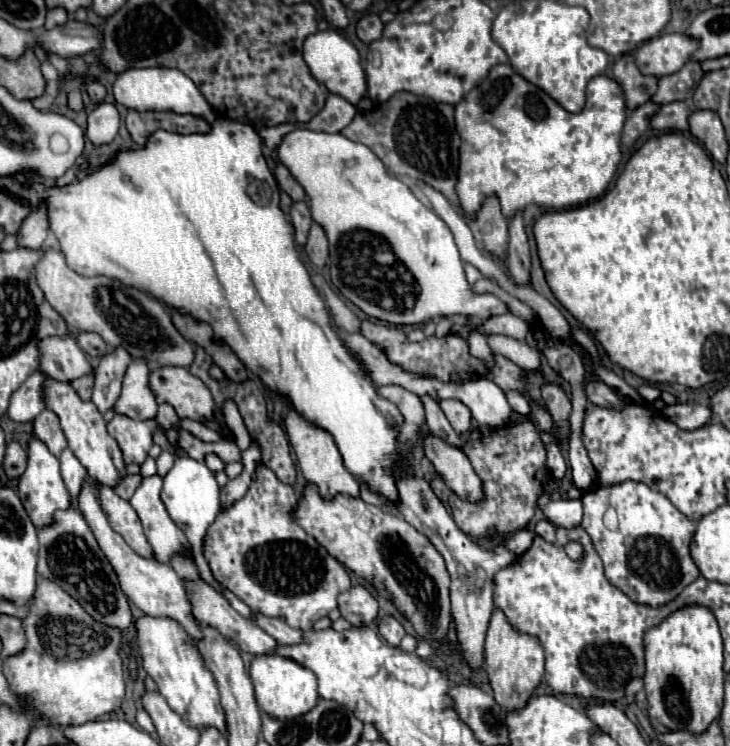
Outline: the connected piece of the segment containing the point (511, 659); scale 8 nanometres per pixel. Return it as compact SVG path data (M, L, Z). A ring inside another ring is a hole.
M495 610L493 618L489 622L487 640L485 640L485 670L489 676L493 698L505 712L521 710L521 706L525 706L525 702L529 702L529 698L533 696L535 688L539 686L539 682L545 674L543 662L545 662L545 658L543 658L543 648L541 648L539 640L535 636L519 634L505 620L505 616L499 610Z

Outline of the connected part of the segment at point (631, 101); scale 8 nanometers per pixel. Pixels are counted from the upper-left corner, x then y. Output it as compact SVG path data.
M623 54L613 66L613 80L621 86L627 110L635 110L637 106L651 100L657 90L655 76L643 76L633 60L633 54Z

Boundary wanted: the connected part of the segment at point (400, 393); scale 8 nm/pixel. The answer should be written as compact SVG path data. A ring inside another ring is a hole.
M381 386L377 390L383 398L389 398L391 402L395 402L399 406L399 410L405 418L399 442L407 444L415 434L421 432L421 426L425 422L425 414L423 414L423 406L421 406L419 396L401 388L401 386Z

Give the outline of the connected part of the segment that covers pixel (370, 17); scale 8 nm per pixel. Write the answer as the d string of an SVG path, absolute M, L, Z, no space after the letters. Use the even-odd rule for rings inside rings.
M367 14L357 22L357 36L365 44L377 40L383 36L383 22L379 20L377 14Z

